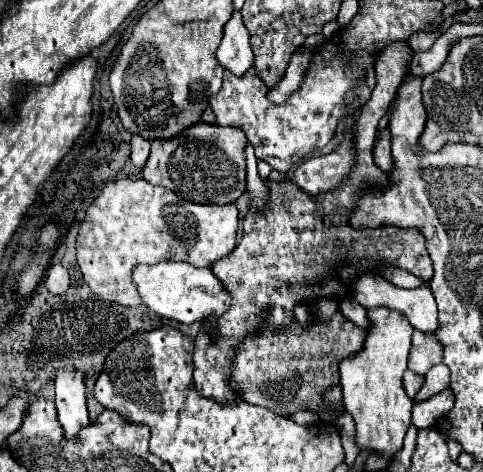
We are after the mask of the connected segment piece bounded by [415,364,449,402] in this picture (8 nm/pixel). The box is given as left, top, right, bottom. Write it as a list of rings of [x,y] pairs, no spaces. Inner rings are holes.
[[[435,364],[427,374],[425,374],[425,384],[415,396],[415,402],[423,402],[441,390],[449,388],[449,368],[445,364]]]

